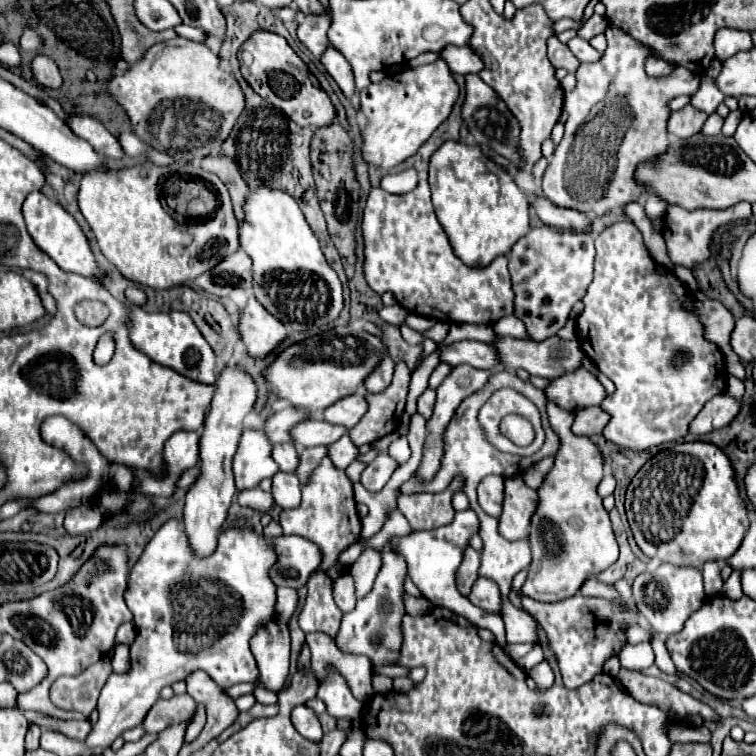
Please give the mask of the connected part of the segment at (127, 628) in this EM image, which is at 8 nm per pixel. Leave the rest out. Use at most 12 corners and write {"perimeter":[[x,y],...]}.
{"perimeter":[[132,623],[122,624],[117,630],[114,645],[110,651],[114,654],[116,645],[130,646],[135,637]]}

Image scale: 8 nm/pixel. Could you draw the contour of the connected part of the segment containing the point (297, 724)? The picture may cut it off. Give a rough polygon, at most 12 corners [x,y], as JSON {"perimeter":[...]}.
{"perimeter":[[312,709],[292,710],[292,723],[305,738],[319,742],[323,730]]}

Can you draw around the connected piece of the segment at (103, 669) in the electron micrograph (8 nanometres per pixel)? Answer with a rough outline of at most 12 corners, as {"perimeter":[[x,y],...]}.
{"perimeter":[[105,655],[77,677],[59,677],[51,701],[89,717],[111,673]]}

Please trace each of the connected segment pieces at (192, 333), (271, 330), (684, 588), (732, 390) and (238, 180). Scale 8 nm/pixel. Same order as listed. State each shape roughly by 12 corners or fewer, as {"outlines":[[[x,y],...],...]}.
{"outlines":[[[129,303],[129,339],[193,381],[217,379],[215,355],[183,311]],[[255,297],[237,331],[251,357],[265,357],[289,331]],[[663,563],[633,581],[655,633],[677,633],[705,601],[701,571]],[[735,376],[727,377],[726,392],[741,401],[744,383]],[[221,153],[201,161],[229,189],[235,217],[241,219],[241,201],[249,193],[237,165]]]}

